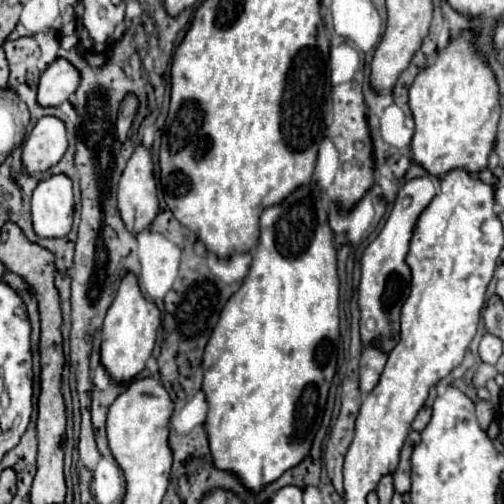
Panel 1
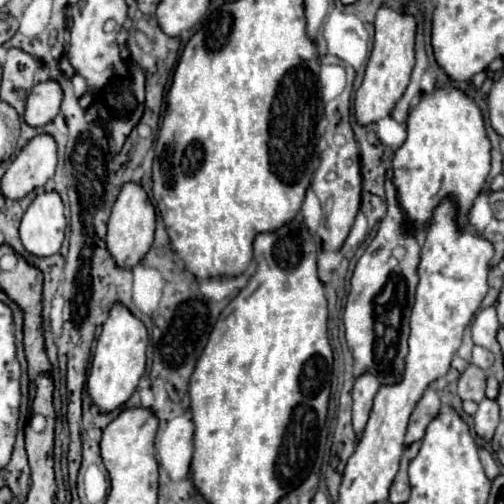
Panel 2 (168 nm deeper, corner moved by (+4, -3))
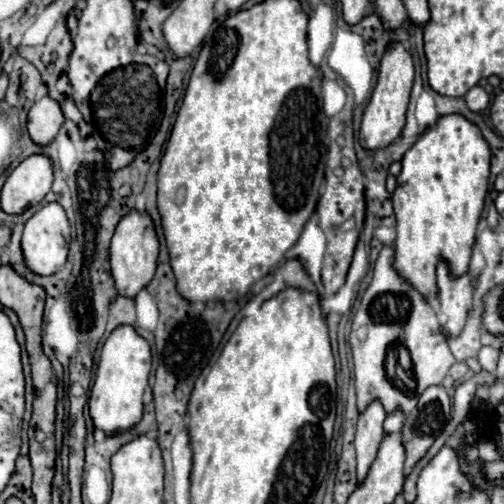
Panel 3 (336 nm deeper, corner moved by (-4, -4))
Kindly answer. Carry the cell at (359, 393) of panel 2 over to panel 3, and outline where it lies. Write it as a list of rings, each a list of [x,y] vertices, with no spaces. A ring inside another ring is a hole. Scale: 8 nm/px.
[[[374,401],[358,419],[358,429],[356,429],[356,459],[358,459],[358,467],[356,467],[356,477],[358,483],[362,483],[370,471],[372,461],[378,455],[378,447],[384,439],[384,419],[386,419],[386,411],[384,407]]]

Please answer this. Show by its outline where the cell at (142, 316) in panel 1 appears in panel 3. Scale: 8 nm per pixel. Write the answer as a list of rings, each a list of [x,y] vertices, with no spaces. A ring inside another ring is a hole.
[[[130,325],[116,327],[106,339],[96,369],[96,379],[90,389],[90,417],[96,429],[106,435],[118,435],[130,431],[142,419],[142,393],[148,385],[152,353],[146,339],[136,335]]]

